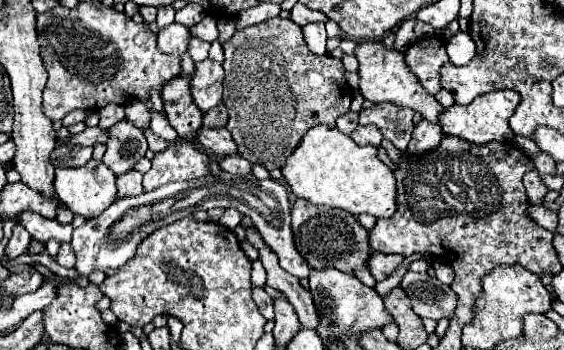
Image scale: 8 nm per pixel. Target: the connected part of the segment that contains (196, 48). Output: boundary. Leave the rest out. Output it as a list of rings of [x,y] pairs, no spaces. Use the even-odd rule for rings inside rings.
[[[196,37],[190,39],[188,53],[190,53],[190,57],[194,59],[194,63],[200,63],[202,59],[208,59],[208,49],[210,49],[210,43],[206,43],[206,41],[202,41],[202,39],[196,39]]]

